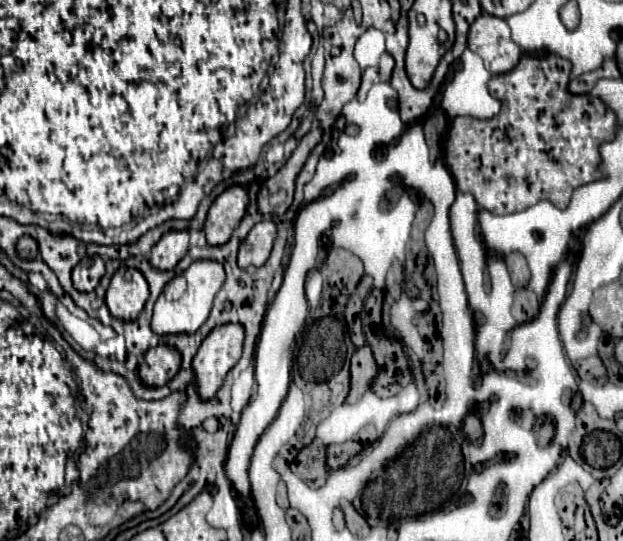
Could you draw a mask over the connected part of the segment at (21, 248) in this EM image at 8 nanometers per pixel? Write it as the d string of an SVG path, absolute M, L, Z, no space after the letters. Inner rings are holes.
M22 237L16 245L16 251L18 251L18 257L26 259L26 261L32 261L38 257L38 245L32 237Z

